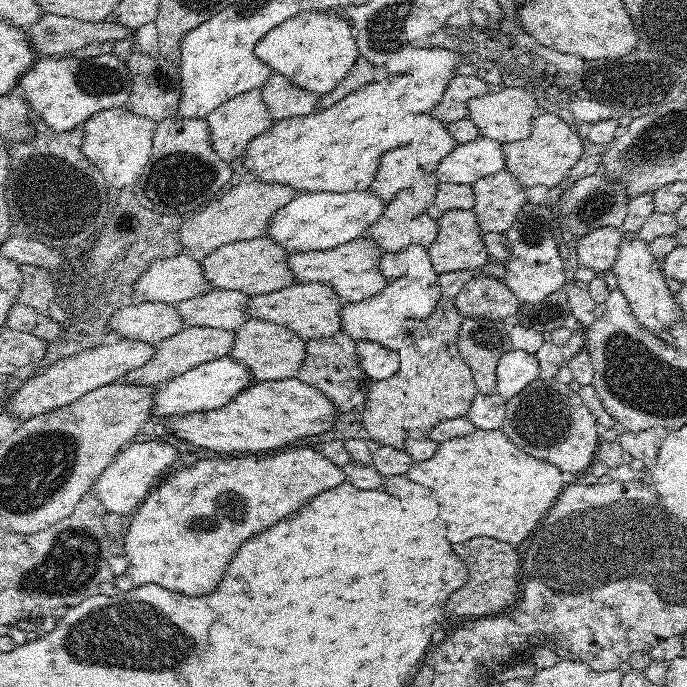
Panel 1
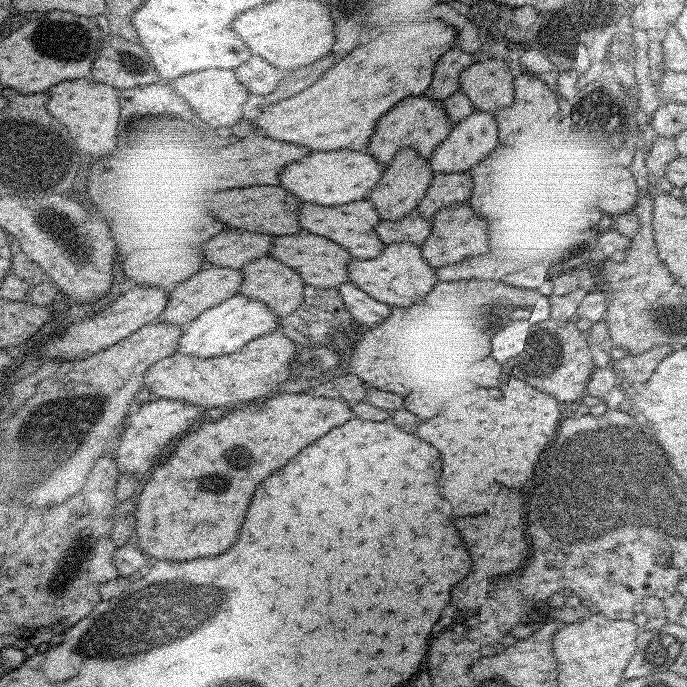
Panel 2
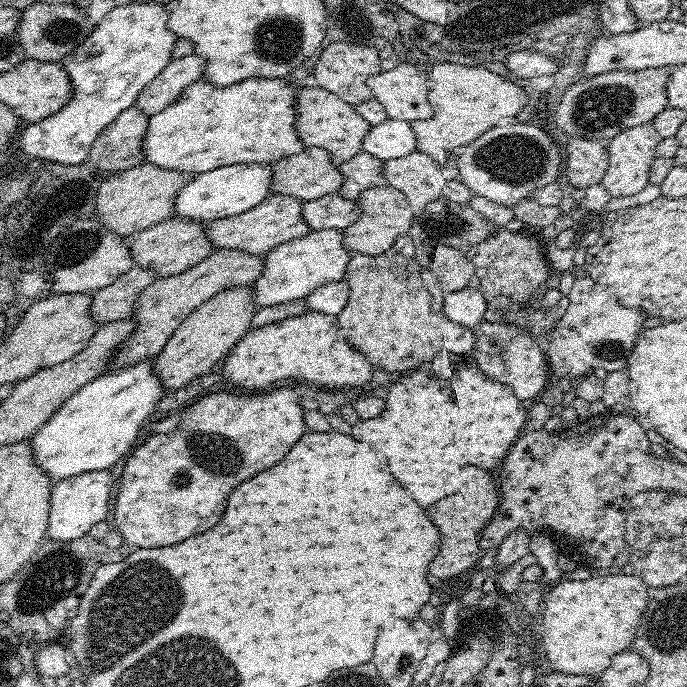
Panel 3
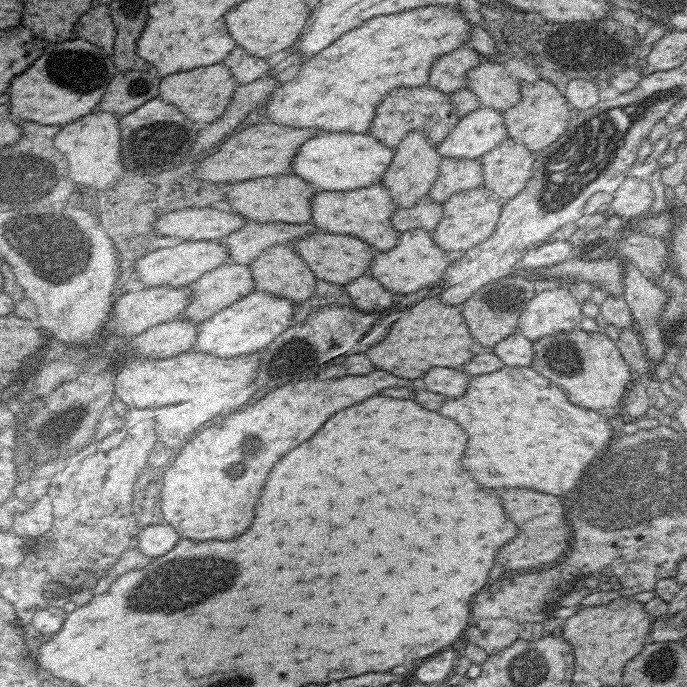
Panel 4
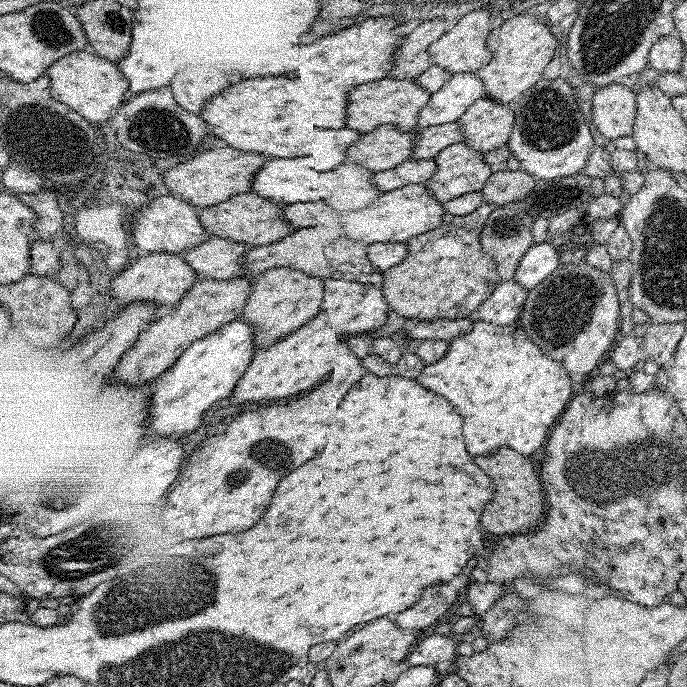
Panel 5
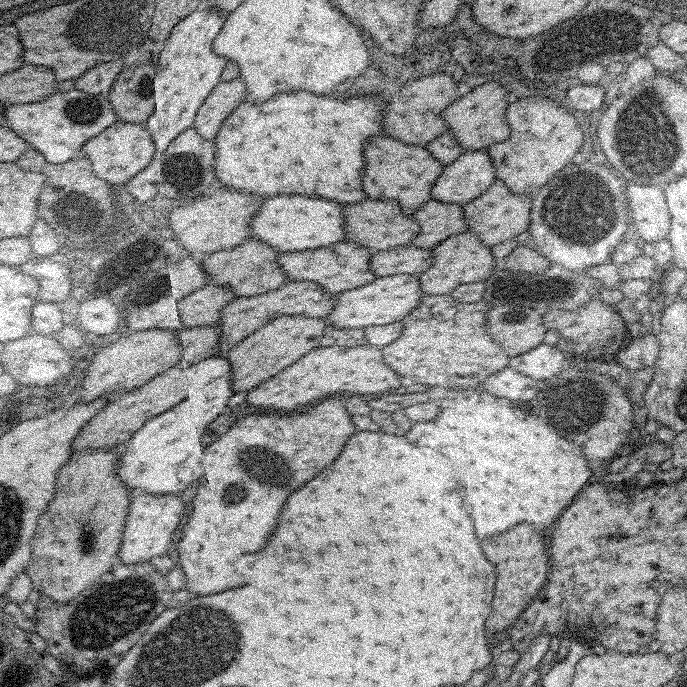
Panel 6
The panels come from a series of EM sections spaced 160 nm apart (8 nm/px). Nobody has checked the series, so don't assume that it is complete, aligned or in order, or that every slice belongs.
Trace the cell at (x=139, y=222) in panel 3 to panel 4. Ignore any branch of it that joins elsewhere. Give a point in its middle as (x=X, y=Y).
(x=265, y=150)

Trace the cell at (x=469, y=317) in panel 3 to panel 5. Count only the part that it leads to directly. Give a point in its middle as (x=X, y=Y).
(x=541, y=260)

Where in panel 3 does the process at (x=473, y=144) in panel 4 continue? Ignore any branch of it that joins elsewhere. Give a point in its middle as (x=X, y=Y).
(x=393, y=140)

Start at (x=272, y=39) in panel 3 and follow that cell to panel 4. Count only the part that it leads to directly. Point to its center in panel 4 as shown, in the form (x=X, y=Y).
(x=270, y=23)

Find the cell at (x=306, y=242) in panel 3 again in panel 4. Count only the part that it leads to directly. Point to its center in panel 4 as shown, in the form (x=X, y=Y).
(x=417, y=263)

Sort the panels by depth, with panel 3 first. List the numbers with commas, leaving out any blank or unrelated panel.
3, 6, 5, 1, 2, 4

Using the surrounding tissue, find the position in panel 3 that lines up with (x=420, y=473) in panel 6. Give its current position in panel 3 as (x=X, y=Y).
(x=377, y=467)

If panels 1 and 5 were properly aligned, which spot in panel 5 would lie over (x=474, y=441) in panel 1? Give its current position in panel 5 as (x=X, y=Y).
(x=500, y=339)

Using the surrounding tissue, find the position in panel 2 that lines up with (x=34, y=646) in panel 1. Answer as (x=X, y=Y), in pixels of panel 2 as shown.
(x=35, y=662)

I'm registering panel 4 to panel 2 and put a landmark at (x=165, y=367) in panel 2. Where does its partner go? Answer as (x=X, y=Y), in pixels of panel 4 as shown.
(x=147, y=376)

